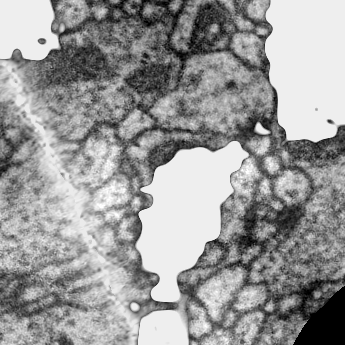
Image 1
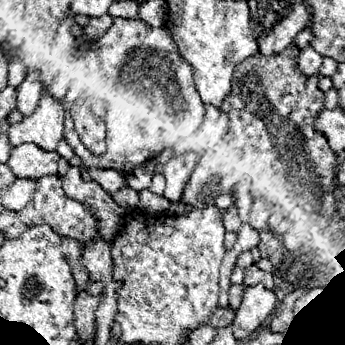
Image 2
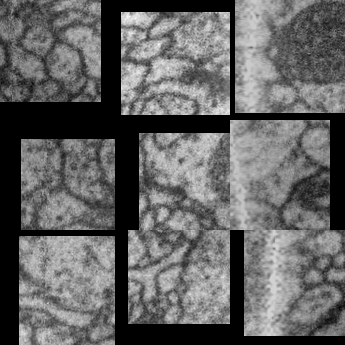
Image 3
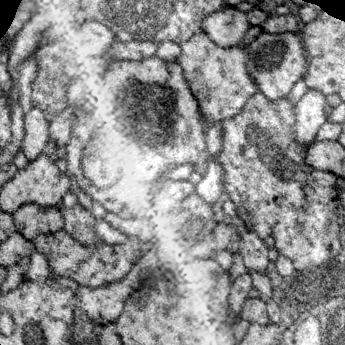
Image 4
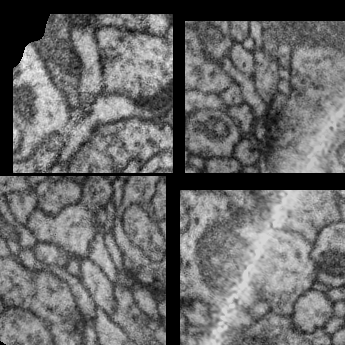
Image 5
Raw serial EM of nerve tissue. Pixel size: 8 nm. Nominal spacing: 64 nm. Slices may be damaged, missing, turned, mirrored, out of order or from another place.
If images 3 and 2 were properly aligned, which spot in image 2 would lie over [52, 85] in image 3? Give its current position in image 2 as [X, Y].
[39, 188]

